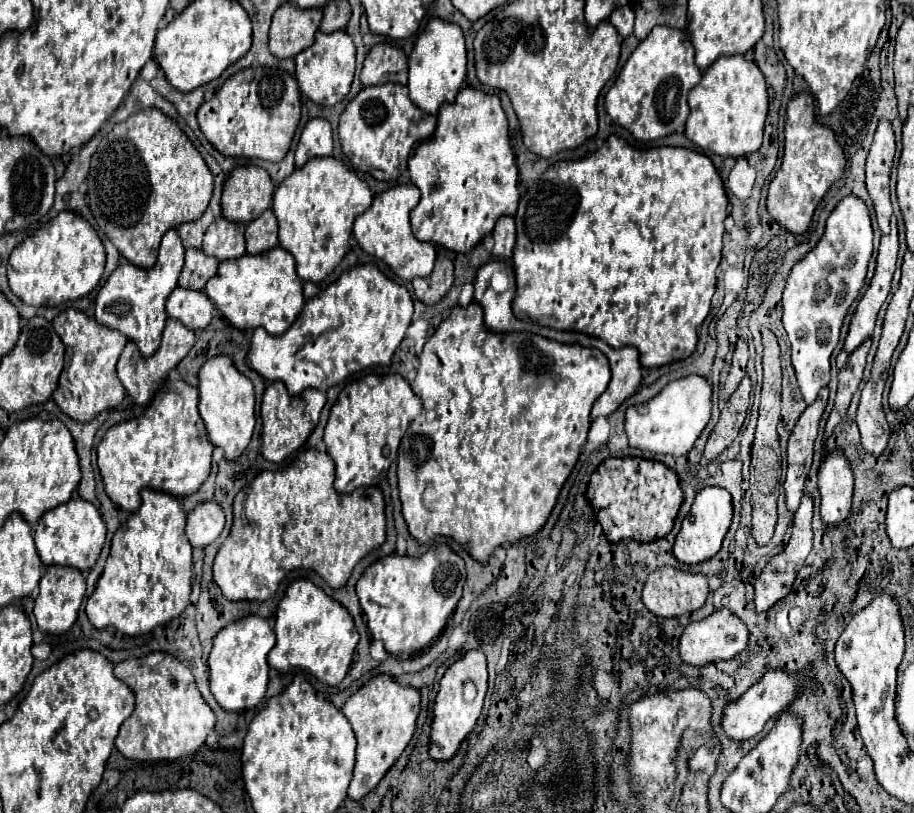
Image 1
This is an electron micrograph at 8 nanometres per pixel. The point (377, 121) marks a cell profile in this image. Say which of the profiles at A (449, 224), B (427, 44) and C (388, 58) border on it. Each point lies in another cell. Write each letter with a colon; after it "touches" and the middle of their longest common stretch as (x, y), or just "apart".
A: touches (421, 140)
B: touches (416, 104)
C: touches (384, 83)

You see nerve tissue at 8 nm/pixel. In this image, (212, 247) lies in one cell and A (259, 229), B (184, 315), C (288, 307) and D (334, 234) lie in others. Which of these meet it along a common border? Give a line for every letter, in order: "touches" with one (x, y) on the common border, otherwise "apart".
A: touches (244, 238)
B: apart
C: touches (232, 258)
D: apart

